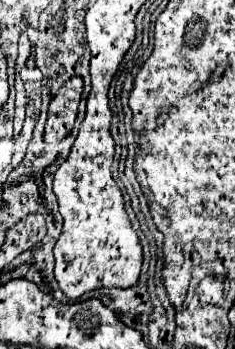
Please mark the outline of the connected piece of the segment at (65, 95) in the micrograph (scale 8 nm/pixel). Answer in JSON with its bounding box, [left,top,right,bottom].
[45,76,83,144]

